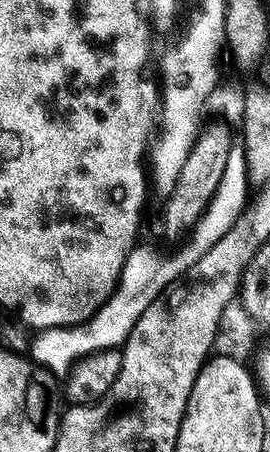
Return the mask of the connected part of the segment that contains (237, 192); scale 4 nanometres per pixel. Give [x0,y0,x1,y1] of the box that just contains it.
[30,148,250,376]

